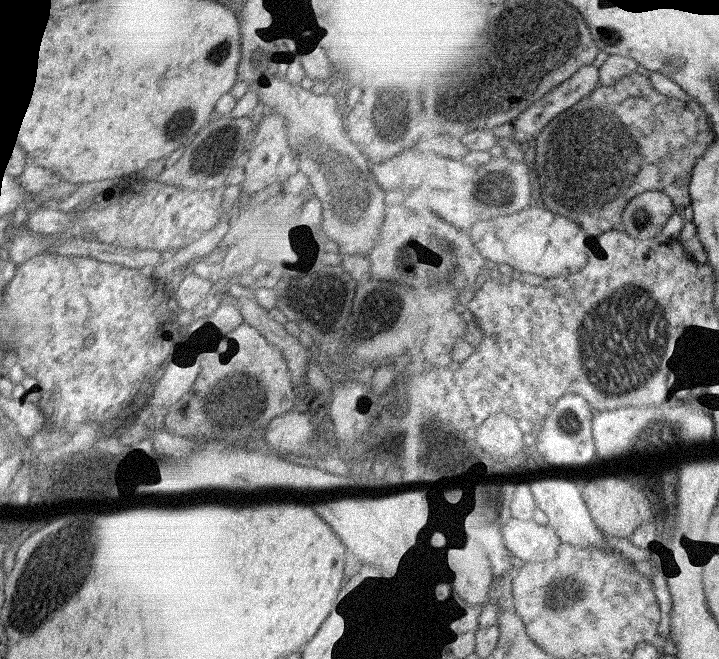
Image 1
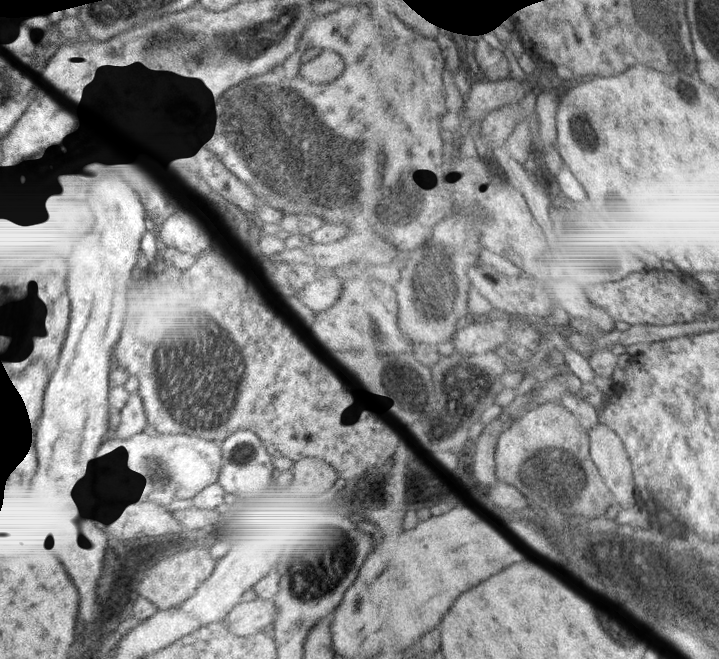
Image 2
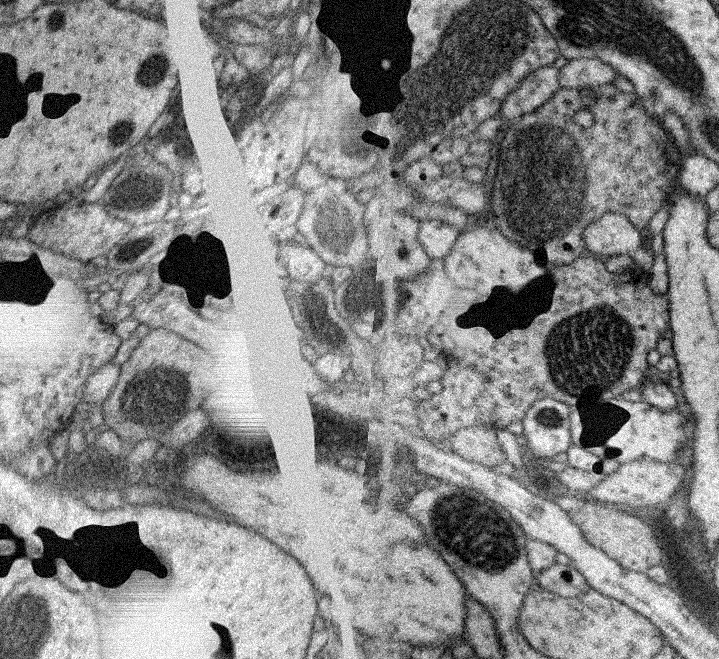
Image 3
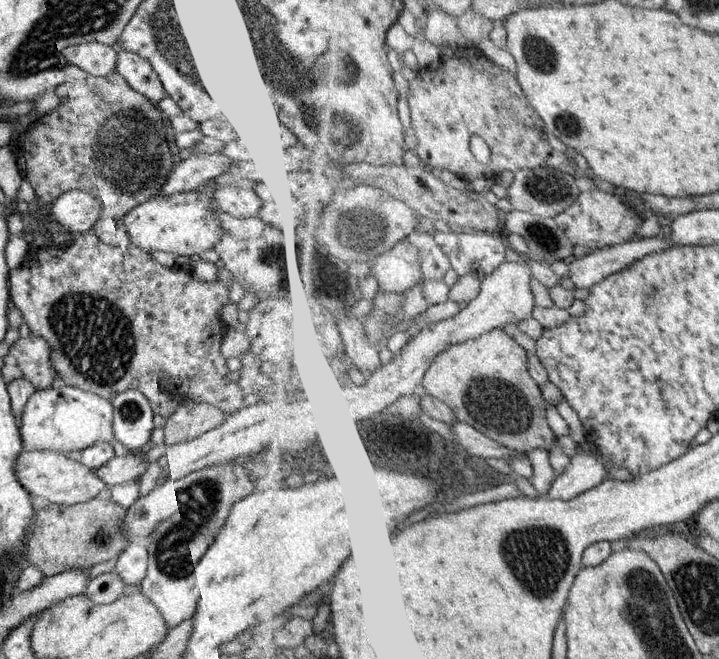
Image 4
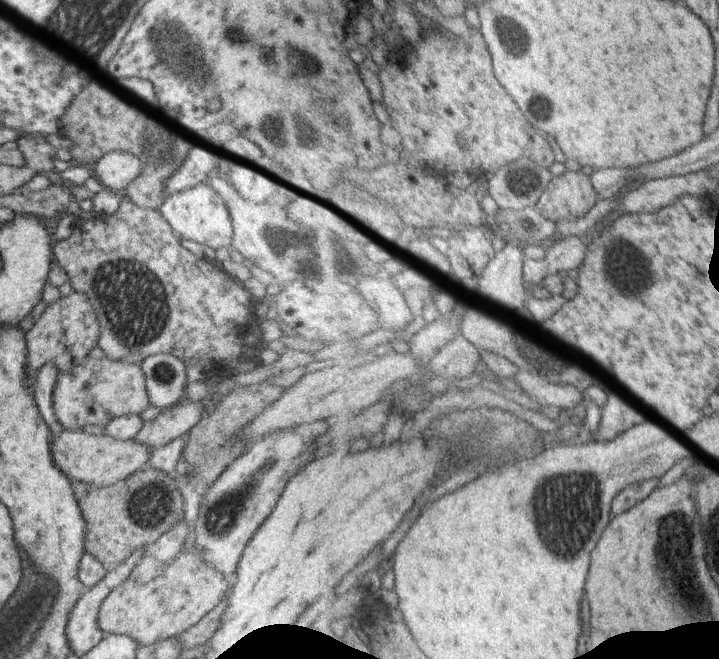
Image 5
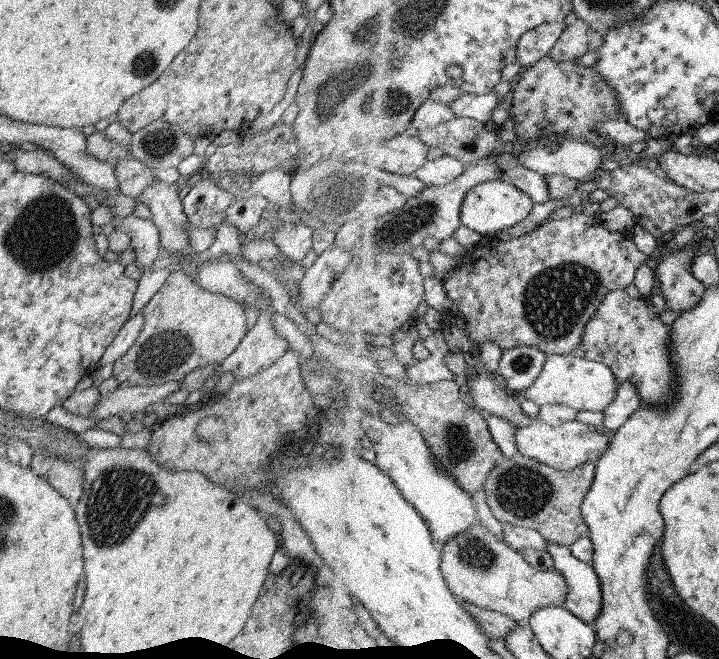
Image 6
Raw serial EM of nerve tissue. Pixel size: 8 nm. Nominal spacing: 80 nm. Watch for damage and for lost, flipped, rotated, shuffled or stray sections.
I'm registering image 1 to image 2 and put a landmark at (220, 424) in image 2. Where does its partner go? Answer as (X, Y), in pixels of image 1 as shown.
(599, 393)

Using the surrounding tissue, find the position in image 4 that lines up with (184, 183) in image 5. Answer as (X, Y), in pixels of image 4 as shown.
(153, 196)

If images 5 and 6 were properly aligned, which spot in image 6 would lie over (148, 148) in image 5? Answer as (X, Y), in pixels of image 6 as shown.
(547, 143)

